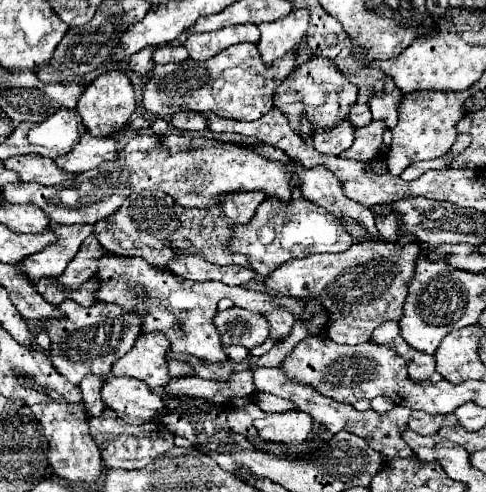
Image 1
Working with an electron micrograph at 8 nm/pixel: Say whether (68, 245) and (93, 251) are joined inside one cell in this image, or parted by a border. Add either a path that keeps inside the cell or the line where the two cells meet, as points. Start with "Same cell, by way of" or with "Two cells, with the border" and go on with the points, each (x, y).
Two cells, with the border (58, 277), (63, 274), (69, 262), (79, 253), (81, 246)

